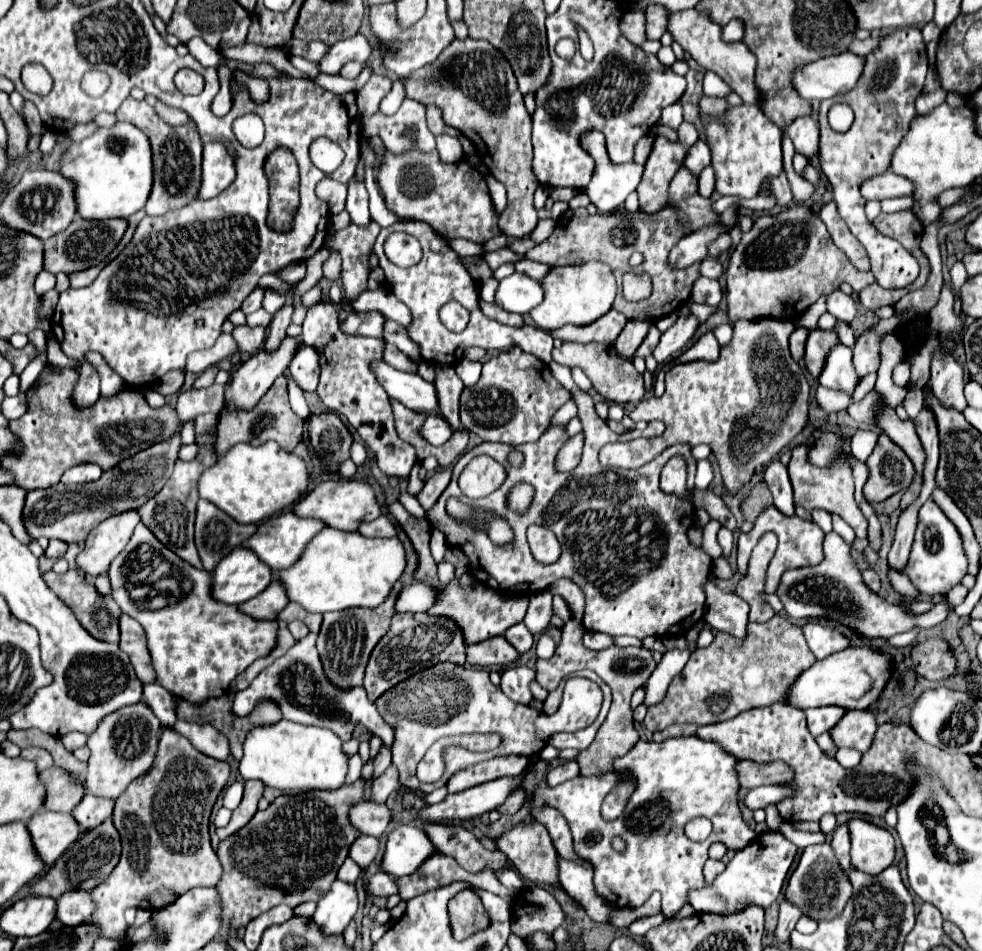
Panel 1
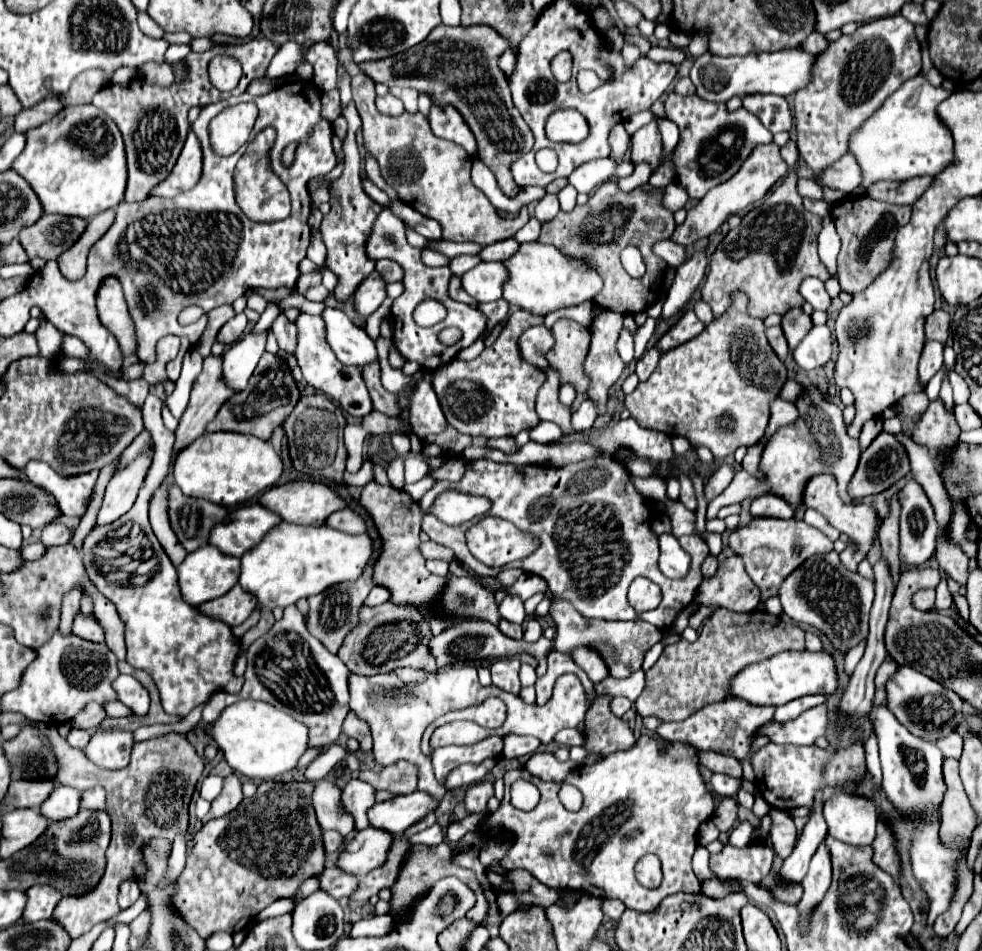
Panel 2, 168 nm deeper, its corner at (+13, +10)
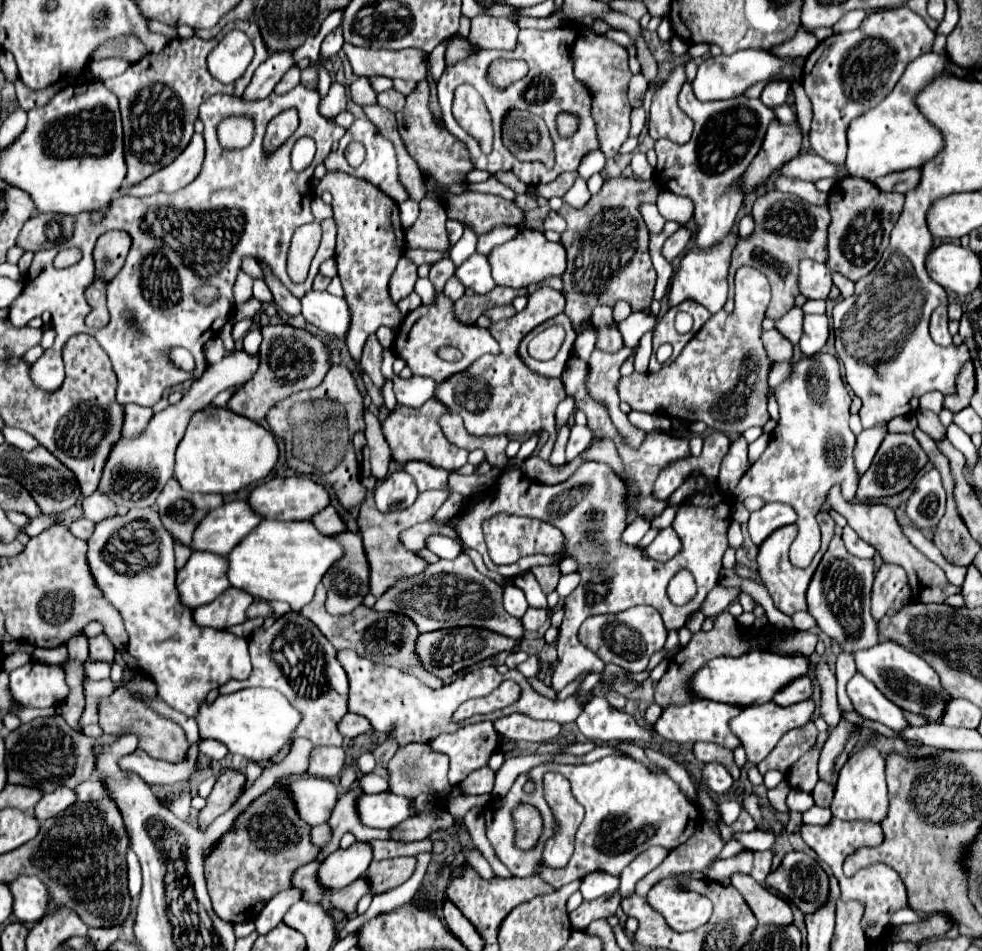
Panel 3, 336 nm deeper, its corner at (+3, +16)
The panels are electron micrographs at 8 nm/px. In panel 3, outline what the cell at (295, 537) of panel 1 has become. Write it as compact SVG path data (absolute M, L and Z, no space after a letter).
M235 500L229 504L223 504L215 510L211 510L201 524L197 524L193 532L193 550L221 554L229 552L245 532L251 532L261 522L261 516L257 516L247 502Z

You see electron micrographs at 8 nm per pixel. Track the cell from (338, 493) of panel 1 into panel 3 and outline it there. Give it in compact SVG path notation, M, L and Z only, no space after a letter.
M289 476L289 478L271 478L259 486L255 486L247 498L247 504L251 510L263 518L275 518L275 520L311 520L321 508L329 506L329 494L327 490L303 476Z

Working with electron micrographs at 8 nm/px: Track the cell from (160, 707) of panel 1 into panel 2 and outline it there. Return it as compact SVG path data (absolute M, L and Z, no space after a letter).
M121 674L115 680L115 690L119 694L119 700L125 706L129 706L137 716L147 714L147 710L149 710L149 692L141 686L141 682L137 678Z

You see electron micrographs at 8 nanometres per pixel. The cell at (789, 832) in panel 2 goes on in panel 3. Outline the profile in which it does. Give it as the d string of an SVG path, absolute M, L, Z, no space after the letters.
M787 780L779 782L775 788L771 788L771 790L769 790L769 802L771 802L771 806L775 806L779 812L787 812L785 798L787 798L789 790L791 790L791 786L789 786L789 782L787 782Z

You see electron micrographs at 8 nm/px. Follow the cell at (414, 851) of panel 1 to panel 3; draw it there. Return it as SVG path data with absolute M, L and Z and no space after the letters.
M355 842L347 850L339 848L333 852L333 856L327 856L321 862L317 870L317 882L331 892L345 888L365 874L365 868L371 864L371 860L371 846L367 842Z

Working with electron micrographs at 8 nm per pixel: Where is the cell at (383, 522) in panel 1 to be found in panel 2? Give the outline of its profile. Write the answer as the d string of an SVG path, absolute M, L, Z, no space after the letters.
M343 508L335 514L331 514L331 518L327 518L325 522L327 526L335 528L335 530L343 530L347 534L363 534L367 532L367 524L363 520L363 516L351 508Z

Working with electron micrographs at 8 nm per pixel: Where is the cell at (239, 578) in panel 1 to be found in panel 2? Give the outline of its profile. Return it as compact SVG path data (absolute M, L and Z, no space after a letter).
M211 544L187 554L183 564L177 568L183 600L187 604L191 604L191 606L199 606L199 604L203 604L207 600L213 600L213 598L219 598L219 596L227 594L227 590L231 590L239 582L239 562L241 562L239 558L221 554Z

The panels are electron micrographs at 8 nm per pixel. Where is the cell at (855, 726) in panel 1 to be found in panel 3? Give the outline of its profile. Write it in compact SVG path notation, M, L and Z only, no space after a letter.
M805 700L805 702L799 702L799 704L793 704L793 706L777 706L773 702L767 702L767 704L753 704L753 706L745 706L741 708L741 712L729 720L729 728L731 732L741 740L741 746L745 748L747 752L747 760L751 764L759 764L775 746L777 742L781 740L781 736L793 728L799 728L803 724L807 724L813 716L813 710L815 710L815 704L813 700Z

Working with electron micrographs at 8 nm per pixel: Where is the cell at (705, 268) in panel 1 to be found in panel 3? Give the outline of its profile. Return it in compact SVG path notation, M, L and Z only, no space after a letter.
M641 204L639 212L641 212L641 216L643 216L643 220L645 220L647 228L649 228L649 232L659 234L659 232L663 230L665 218L659 214L659 210L657 210L657 206L655 206L655 204Z

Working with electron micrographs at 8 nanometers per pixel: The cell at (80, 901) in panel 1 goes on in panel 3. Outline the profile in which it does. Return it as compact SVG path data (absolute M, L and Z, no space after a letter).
M19 876L17 880L7 882L13 894L13 914L19 922L37 922L45 914L45 904L49 900L49 892L45 892L45 884L33 876Z

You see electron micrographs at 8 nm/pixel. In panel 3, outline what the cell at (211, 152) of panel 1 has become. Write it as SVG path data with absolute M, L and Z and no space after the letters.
M193 134L189 146L169 166L153 172L151 176L129 188L119 188L119 194L143 198L157 192L177 192L197 178L197 174L201 172L203 156L205 156L203 136Z

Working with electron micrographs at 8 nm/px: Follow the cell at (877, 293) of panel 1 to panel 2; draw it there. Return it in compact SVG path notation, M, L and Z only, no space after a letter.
M847 196L831 210L837 234L841 238L841 252L837 256L837 280L841 290L849 294L863 292L891 262L895 248L895 234L911 218L911 206L883 204L869 196Z

